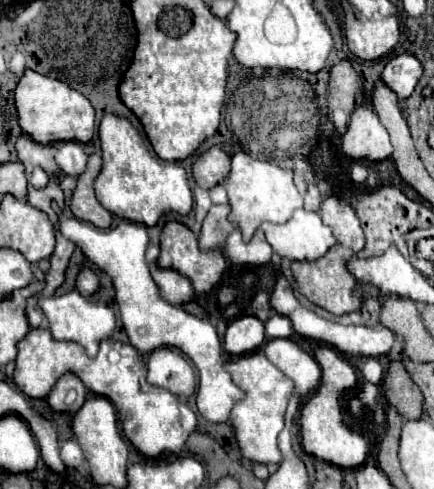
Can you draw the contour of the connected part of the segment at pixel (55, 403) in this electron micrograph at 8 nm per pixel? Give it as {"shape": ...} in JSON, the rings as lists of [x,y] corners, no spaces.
{"shape":[[[66,373],[58,379],[58,383],[52,387],[52,391],[48,393],[48,405],[54,411],[68,411],[68,413],[76,413],[84,401],[86,401],[86,387],[84,383],[72,375]]]}

